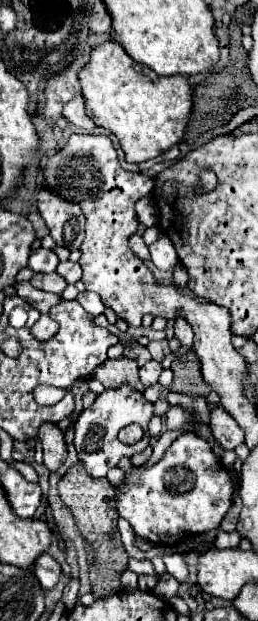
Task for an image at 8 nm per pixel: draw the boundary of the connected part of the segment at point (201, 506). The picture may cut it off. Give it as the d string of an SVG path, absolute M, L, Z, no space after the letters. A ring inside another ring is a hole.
M181 434L163 460L139 476L129 478L123 486L123 494L119 488L117 510L119 516L129 520L137 536L157 546L173 546L187 536L217 528L231 506L231 498L233 486L229 474L211 446L199 436ZM173 472L177 472L175 478L171 478Z

